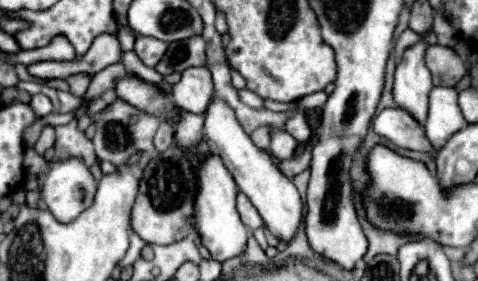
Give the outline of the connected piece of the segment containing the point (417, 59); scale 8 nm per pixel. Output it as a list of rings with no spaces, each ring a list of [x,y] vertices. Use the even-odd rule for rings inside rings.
[[[415,44],[405,50],[401,64],[395,70],[393,98],[399,108],[407,110],[419,124],[427,120],[427,98],[433,88],[431,74],[423,64],[423,48],[427,44]]]

